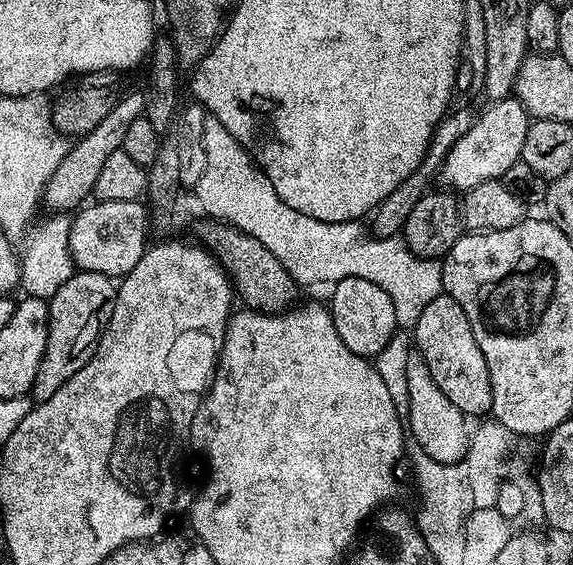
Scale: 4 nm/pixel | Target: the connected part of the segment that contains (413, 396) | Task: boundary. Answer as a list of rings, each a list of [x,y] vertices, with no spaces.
[[[411,352],[408,356],[406,377],[409,386],[407,418],[410,437],[421,444],[421,448],[429,452],[433,460],[446,466],[462,463],[467,457],[468,419],[449,401],[449,396],[445,396],[445,392],[437,388],[437,380],[433,380],[425,360],[418,352]]]

